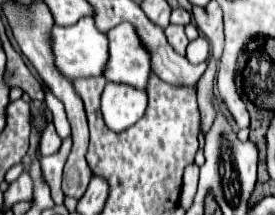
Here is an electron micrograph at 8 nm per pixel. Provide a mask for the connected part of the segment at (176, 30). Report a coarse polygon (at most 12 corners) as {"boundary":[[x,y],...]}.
{"boundary":[[168,25],[168,43],[180,53],[186,53],[188,37],[182,25]]}

